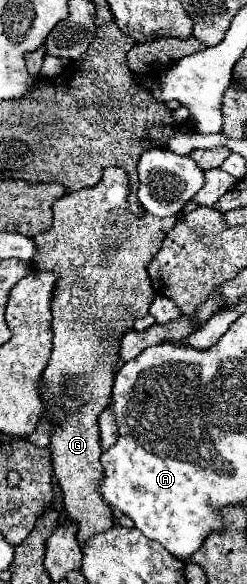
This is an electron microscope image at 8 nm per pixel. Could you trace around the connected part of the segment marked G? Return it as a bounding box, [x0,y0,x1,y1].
[32,167,176,545]

